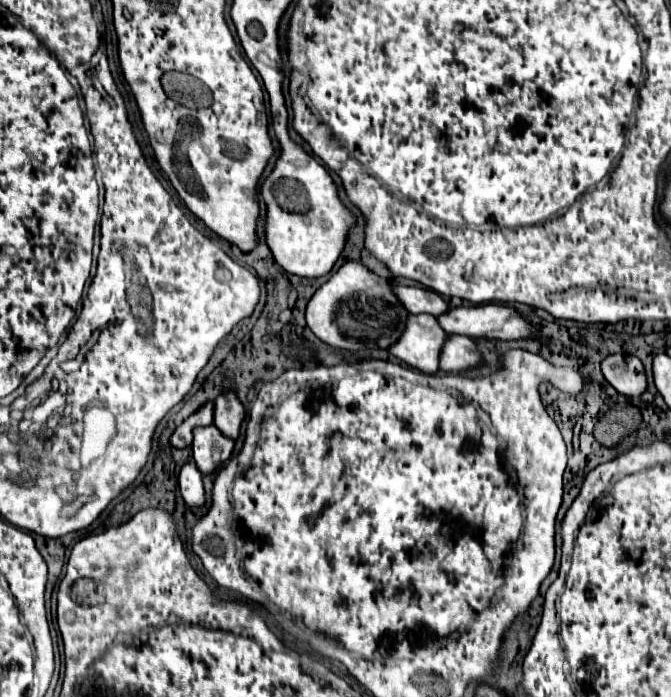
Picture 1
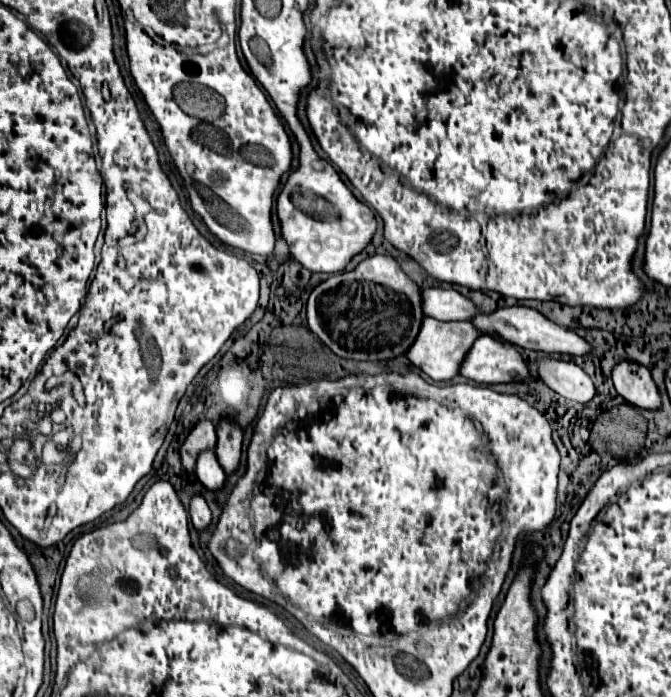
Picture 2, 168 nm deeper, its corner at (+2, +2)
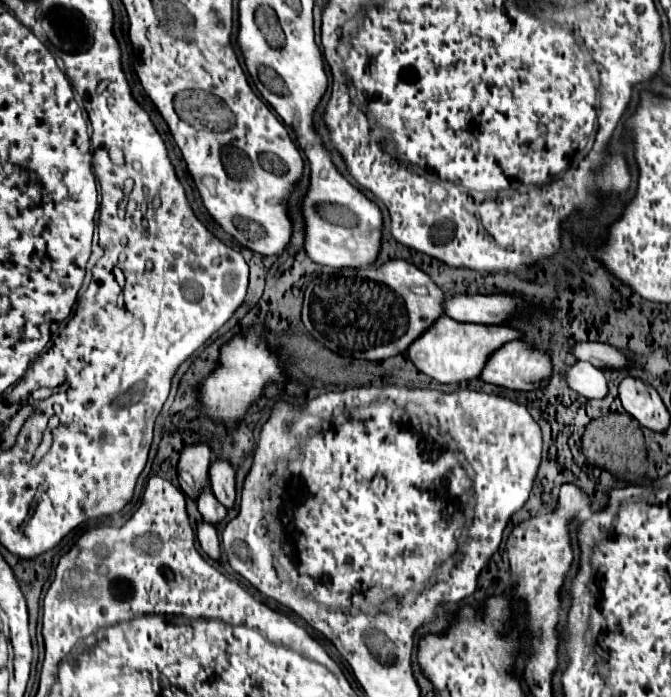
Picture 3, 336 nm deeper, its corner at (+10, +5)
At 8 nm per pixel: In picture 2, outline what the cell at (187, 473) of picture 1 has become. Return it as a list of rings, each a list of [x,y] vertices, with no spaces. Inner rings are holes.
[[[194,496],[190,502],[190,518],[198,532],[204,532],[212,524],[212,512],[202,496]]]

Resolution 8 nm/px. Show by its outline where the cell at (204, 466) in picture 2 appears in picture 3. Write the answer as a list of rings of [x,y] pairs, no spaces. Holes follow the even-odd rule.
[[[210,485],[202,487],[202,493],[198,495],[196,503],[198,503],[198,511],[202,513],[204,521],[208,521],[208,523],[212,523],[212,525],[220,523],[220,521],[226,517],[226,507],[214,497]]]

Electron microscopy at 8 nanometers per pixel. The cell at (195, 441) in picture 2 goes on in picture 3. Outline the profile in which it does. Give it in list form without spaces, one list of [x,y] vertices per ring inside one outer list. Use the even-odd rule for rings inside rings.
[[[206,443],[186,445],[180,453],[178,461],[178,483],[182,491],[196,499],[200,489],[208,483],[208,467],[210,467],[210,447]]]

